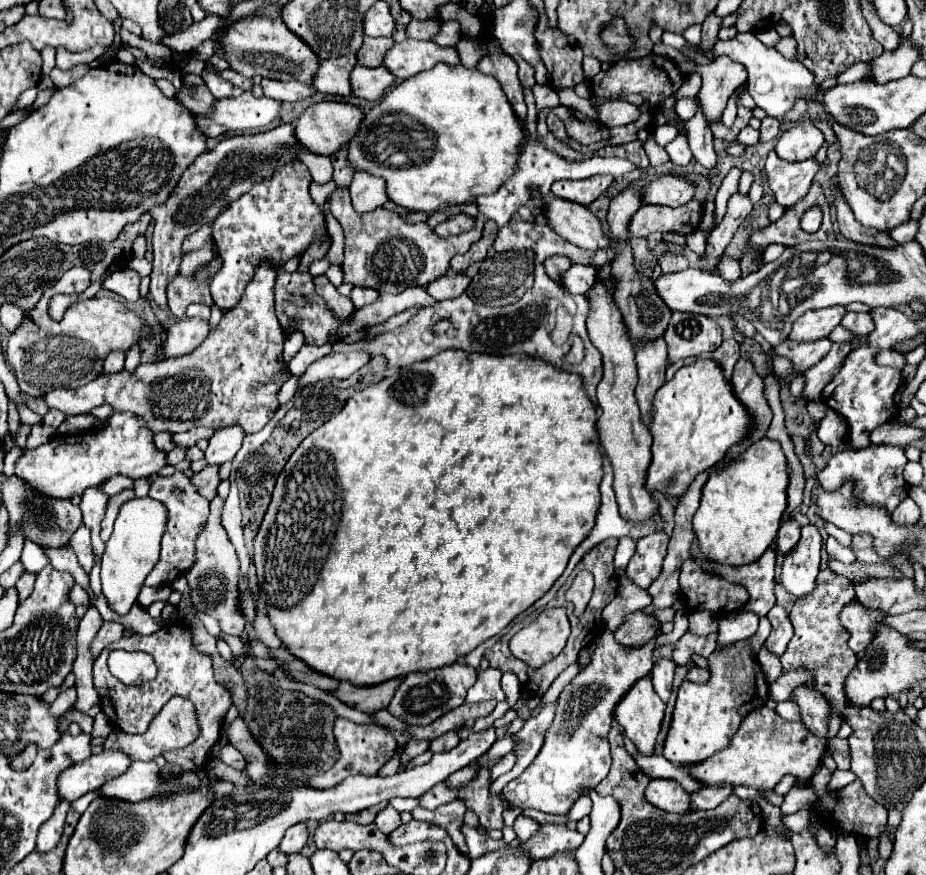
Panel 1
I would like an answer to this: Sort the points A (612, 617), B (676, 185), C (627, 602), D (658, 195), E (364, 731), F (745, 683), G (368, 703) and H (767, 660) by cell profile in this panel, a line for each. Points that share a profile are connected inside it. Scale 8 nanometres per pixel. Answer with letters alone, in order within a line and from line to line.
A C
B D
E
F
G
H

